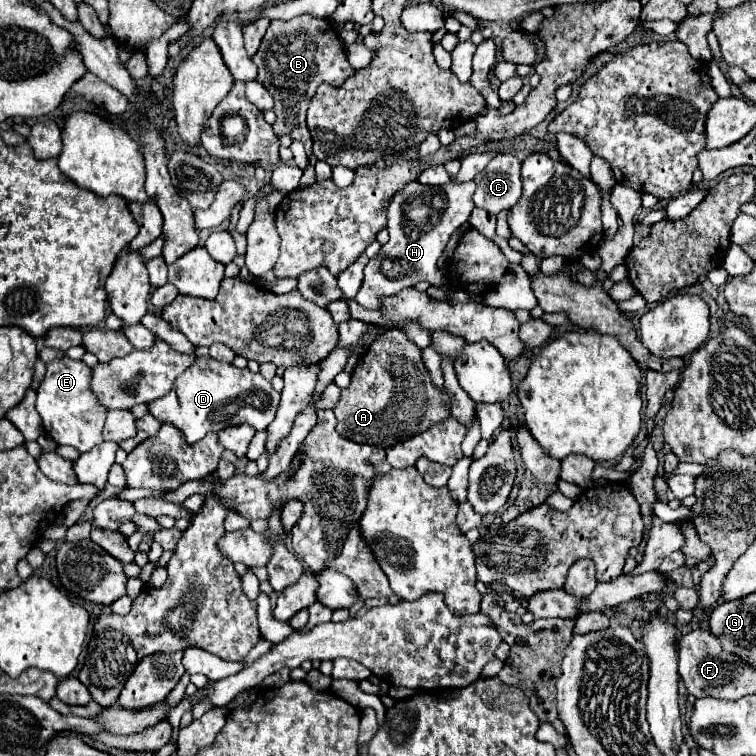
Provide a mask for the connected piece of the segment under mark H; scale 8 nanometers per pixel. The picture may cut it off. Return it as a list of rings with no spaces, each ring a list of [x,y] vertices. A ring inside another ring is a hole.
[[[412,182],[404,188],[404,192],[398,192],[388,208],[390,240],[380,248],[378,256],[366,264],[356,302],[364,308],[378,310],[382,296],[394,296],[408,286],[416,286],[418,282],[442,286],[444,274],[438,270],[436,262],[442,256],[450,234],[468,222],[468,216],[474,210],[474,190],[474,182],[448,182],[444,186],[422,186],[420,182]]]

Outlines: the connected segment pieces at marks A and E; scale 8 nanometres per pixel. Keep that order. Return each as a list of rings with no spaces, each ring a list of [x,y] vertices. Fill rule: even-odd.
[[[392,330],[380,336],[370,350],[360,356],[352,382],[342,390],[334,408],[338,418],[338,434],[358,444],[374,444],[388,448],[404,438],[426,432],[432,424],[450,416],[450,398],[432,384],[424,366],[422,350],[402,332]]]
[[[68,356],[56,358],[46,364],[46,376],[38,388],[36,410],[42,418],[44,430],[58,446],[72,446],[78,452],[88,452],[104,442],[102,428],[106,420],[106,408],[102,408],[96,396],[90,392],[92,370],[82,360]]]

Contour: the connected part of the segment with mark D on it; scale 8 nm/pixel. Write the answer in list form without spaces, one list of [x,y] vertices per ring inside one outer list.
[[[198,356],[194,364],[176,378],[176,384],[164,398],[148,404],[148,412],[162,424],[166,422],[176,426],[186,436],[188,444],[194,444],[208,432],[220,432],[238,424],[250,424],[256,430],[266,430],[276,416],[278,404],[280,394],[266,378],[262,378],[262,374],[254,374],[248,368],[240,370],[210,356]]]

